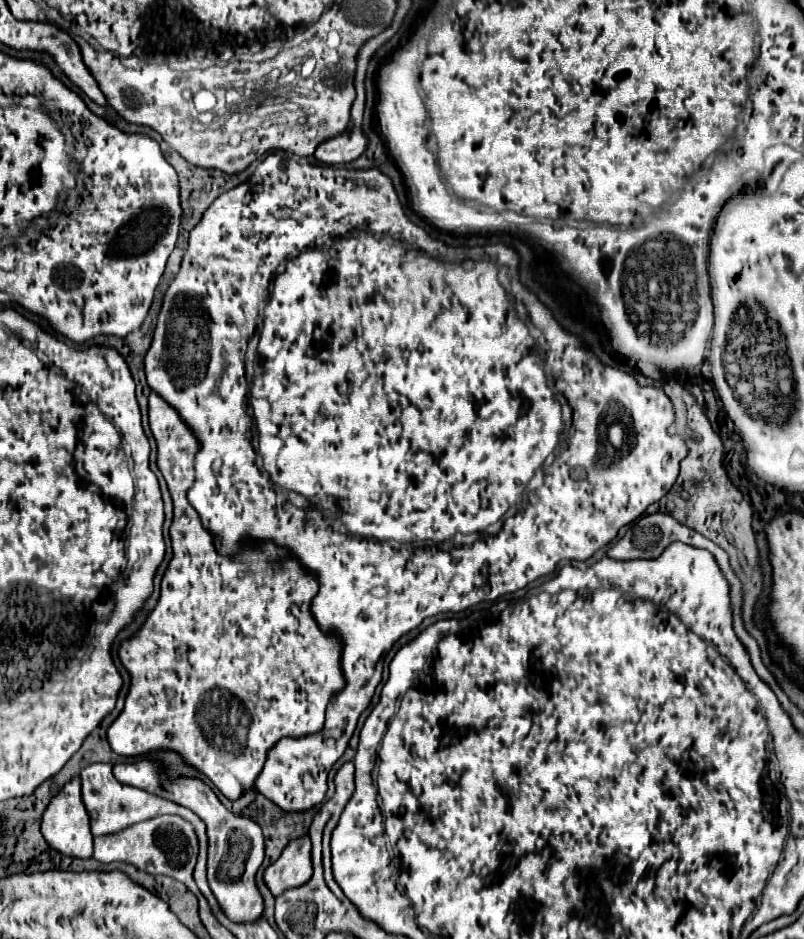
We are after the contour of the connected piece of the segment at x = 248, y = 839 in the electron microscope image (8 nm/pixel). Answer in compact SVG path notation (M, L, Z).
M140 760L140 762L128 762L128 764L114 764L114 778L122 784L146 790L154 796L172 800L180 806L190 808L194 814L198 814L206 824L208 834L208 884L212 894L216 896L222 912L232 922L252 922L260 920L264 916L264 900L262 894L256 888L256 872L264 860L264 838L260 832L260 826L244 816L232 814L208 788L204 782L196 778L176 778L164 780L164 774L160 774L160 764L152 760Z

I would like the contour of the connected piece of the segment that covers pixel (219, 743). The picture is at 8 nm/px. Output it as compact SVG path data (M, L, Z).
M152 392L148 406L150 406L150 430L152 430L152 434L156 438L156 444L158 444L158 468L160 468L160 472L162 472L162 476L168 484L168 490L172 494L172 500L174 500L174 522L170 526L170 540L172 540L174 556L172 556L168 568L164 572L158 604L148 614L142 628L132 638L122 640L120 646L118 646L118 658L130 674L130 690L126 694L124 710L120 712L120 716L108 728L108 744L120 756L136 756L136 754L144 754L144 752L152 752L152 750L174 750L184 760L184 764L188 764L188 766L196 768L198 772L202 772L204 776L208 776L212 780L212 784L228 800L238 800L246 790L254 788L254 782L256 782L256 778L262 772L262 766L266 762L268 750L280 738L286 738L286 736L300 738L300 736L316 734L324 728L324 716L326 716L328 702L346 686L346 680L344 680L344 674L342 674L342 668L340 668L342 640L334 632L320 630L318 622L314 620L314 616L310 612L312 598L318 594L318 588L320 588L320 582L316 580L318 576L308 572L308 568L304 568L282 546L276 546L274 542L266 540L264 544L262 542L244 544L238 556L218 554L218 550L214 546L214 540L212 540L214 536L206 528L202 528L198 512L192 508L192 504L186 498L186 492L194 484L194 456L200 448L200 442L194 436L194 432L190 430L190 426L180 418L176 408L172 408L160 394Z

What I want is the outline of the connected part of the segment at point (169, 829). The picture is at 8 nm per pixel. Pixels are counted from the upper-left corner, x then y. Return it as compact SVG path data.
M158 816L156 820L146 820L144 824L134 824L128 832L116 832L116 836L100 836L94 840L94 858L98 862L128 862L134 864L138 870L148 874L164 874L194 892L192 870L198 856L198 840L194 834L192 824L188 824L180 816Z

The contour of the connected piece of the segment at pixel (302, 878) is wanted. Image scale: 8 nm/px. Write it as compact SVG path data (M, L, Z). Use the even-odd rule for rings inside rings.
M308 836L300 840L292 840L288 848L284 848L282 856L270 864L264 872L264 882L270 888L272 896L280 896L288 888L296 888L306 884L312 876L312 844Z

